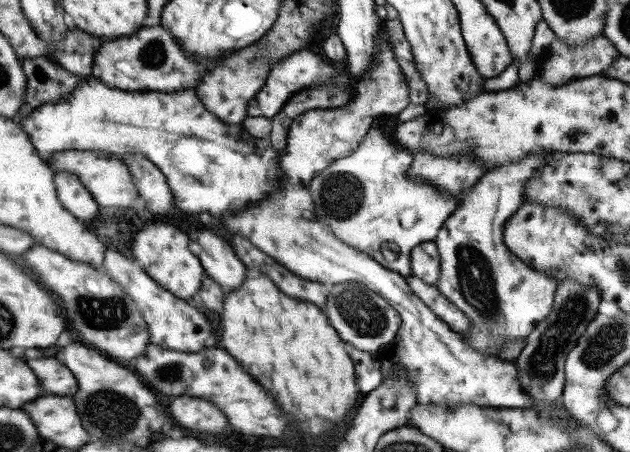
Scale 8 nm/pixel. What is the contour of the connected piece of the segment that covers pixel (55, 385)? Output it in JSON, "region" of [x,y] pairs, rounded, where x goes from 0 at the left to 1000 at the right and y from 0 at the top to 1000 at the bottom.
{"region":[[[84,792],[43,796],[43,810],[52,819],[52,827],[62,841],[65,863],[75,867],[75,872],[103,876],[103,872],[116,872],[119,858],[122,858],[122,847],[119,845],[119,836],[113,832],[113,823],[106,814],[100,814]]]}

